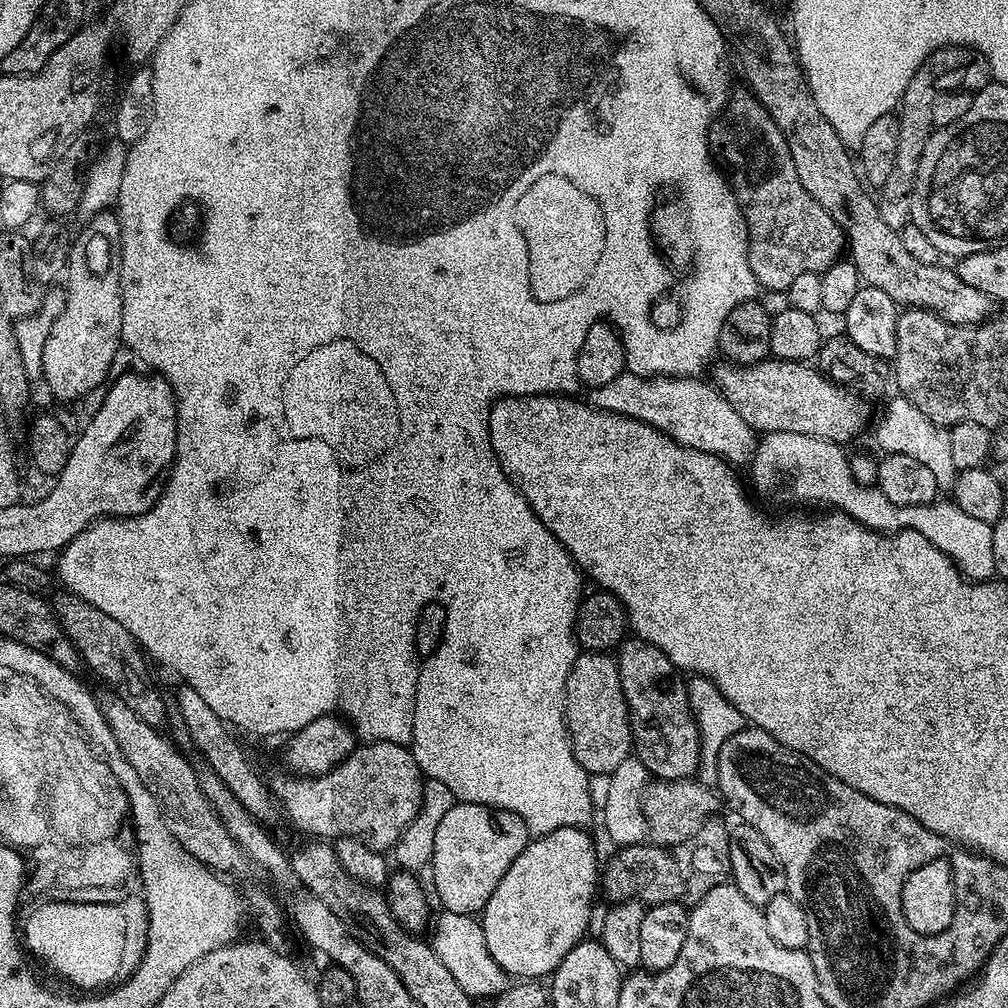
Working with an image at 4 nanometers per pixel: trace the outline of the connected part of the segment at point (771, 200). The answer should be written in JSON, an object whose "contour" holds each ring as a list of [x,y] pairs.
{"contour":[[[748,94],[738,97],[732,104],[732,113],[721,124],[720,121],[713,123],[708,143],[713,157],[722,165],[736,201],[744,212],[744,221],[748,227],[748,261],[761,289],[787,293],[794,278],[811,272],[825,272],[835,260],[845,255],[846,237],[843,230],[802,186],[784,131],[776,125],[774,118],[759,100]]]}

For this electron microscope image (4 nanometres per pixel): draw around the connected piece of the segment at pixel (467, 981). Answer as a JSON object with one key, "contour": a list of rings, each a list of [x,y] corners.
{"contour":[[[441,911],[440,917],[435,917],[434,927],[431,929],[430,943],[432,949],[438,954],[442,966],[454,974],[454,982],[466,990],[466,994],[473,998],[489,996],[495,998],[508,987],[509,977],[500,969],[498,962],[490,958],[490,950],[486,950],[486,938],[484,937],[483,923],[476,916],[466,914],[454,914]]]}

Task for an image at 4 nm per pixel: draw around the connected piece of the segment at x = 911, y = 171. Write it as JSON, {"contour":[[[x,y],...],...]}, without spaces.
{"contour":[[[952,44],[948,48],[931,52],[926,62],[918,66],[914,78],[910,78],[910,86],[906,86],[898,105],[898,154],[894,158],[894,166],[886,177],[886,182],[878,190],[880,213],[891,228],[899,230],[910,223],[912,187],[918,174],[922,150],[926,150],[926,142],[934,131],[932,108],[936,104],[936,99],[945,96],[947,92],[975,94],[991,83],[993,79],[990,62],[978,49],[963,48],[960,44]]]}

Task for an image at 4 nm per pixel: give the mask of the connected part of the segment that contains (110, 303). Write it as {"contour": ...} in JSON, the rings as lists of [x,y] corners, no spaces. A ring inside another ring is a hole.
{"contour":[[[109,210],[99,212],[97,216],[87,221],[88,228],[81,230],[71,241],[68,249],[68,267],[66,269],[66,280],[68,276],[68,288],[64,292],[64,309],[62,314],[54,322],[50,334],[44,339],[44,353],[42,354],[42,380],[48,383],[52,396],[56,400],[78,400],[83,401],[91,391],[109,379],[111,363],[114,362],[115,351],[120,348],[122,341],[120,331],[122,330],[122,294],[120,293],[120,218],[115,211]]]}

